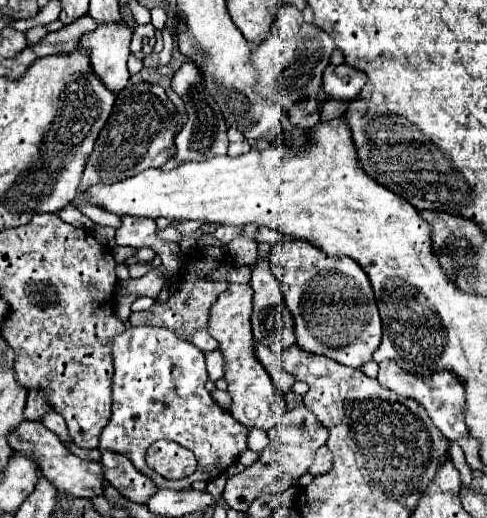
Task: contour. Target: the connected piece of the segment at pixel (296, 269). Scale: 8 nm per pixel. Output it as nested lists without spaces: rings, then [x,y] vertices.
[[[281,240],[271,248],[271,272],[281,282],[285,304],[295,320],[297,344],[313,354],[325,354],[339,364],[359,368],[381,344],[381,318],[369,276],[347,256],[325,256],[307,240]]]

